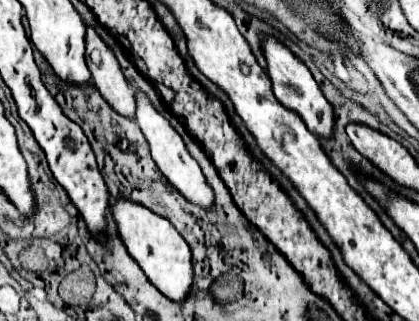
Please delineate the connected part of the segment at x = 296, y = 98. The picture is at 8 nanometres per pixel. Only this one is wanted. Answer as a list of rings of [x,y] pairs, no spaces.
[[[262,35],[262,49],[264,49],[264,55],[268,59],[268,75],[270,75],[276,99],[286,109],[298,113],[300,119],[304,121],[304,125],[314,135],[318,135],[320,139],[332,139],[334,137],[334,111],[332,111],[332,105],[322,95],[314,77],[310,75],[308,67],[290,49],[286,49],[276,37]]]

